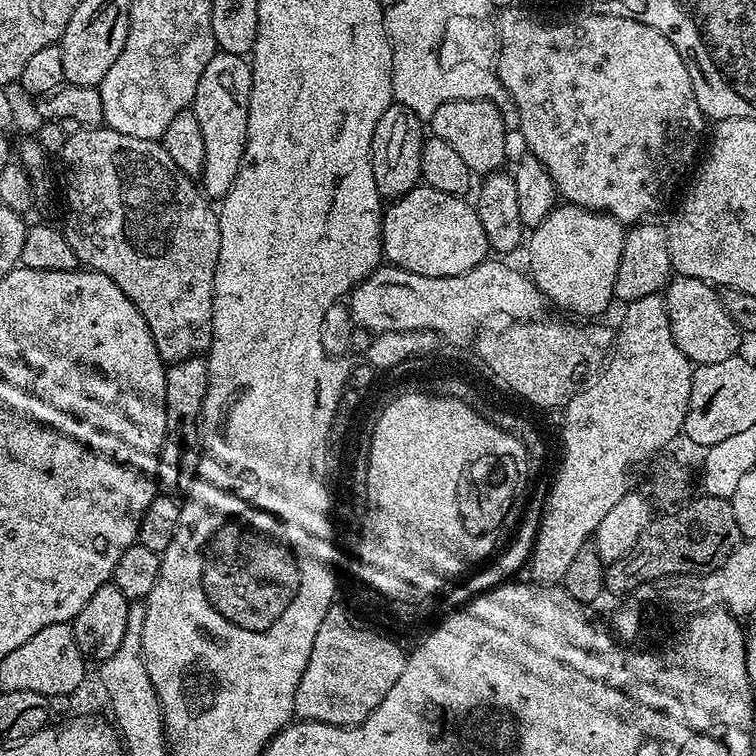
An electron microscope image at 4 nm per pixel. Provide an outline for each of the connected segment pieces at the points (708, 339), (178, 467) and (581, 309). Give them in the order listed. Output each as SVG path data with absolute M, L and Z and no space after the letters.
M676 274L669 280L662 295L674 342L693 365L726 362L726 358L741 351L740 327L736 325L734 318L730 318L730 314L726 314L726 306L720 300L720 292L713 285L698 278Z
M203 355L191 356L169 364L166 368L166 438L160 451L158 474L159 487L165 493L183 493L194 479L198 459L198 421L206 398L208 362Z
M561 203L553 208L538 227L531 229L526 240L528 248L528 268L540 293L560 308L573 312L580 318L600 318L614 300L614 282L618 278L618 266L624 249L625 225L607 212L592 212L589 208L579 208L576 204Z

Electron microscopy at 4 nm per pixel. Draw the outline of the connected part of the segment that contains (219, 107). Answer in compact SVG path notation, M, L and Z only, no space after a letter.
M217 51L216 55L210 58L210 62L206 62L202 78L198 78L198 90L194 94L190 109L198 118L198 127L202 129L202 138L206 145L206 162L198 180L204 195L216 202L223 201L230 186L234 186L238 170L242 166L248 141L246 126L250 110L251 85L251 63L245 57L235 56L229 52Z

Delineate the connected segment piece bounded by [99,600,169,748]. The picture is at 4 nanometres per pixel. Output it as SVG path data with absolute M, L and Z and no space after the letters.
M133 600L129 603L126 614L126 634L122 637L122 646L110 658L99 665L100 680L104 683L104 692L112 703L112 716L115 727L148 728L145 732L124 732L122 742L128 748L169 748L168 736L164 733L164 715L158 702L154 682L146 674L146 662L142 650L142 626L146 626L146 603Z

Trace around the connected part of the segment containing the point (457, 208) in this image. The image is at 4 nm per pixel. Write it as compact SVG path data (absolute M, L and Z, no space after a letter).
M427 186L397 196L382 212L383 259L389 265L423 276L457 276L489 259L490 249L482 218L465 197L442 194Z

